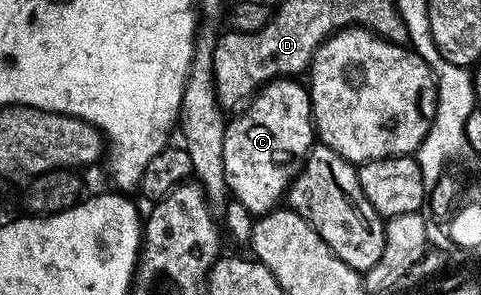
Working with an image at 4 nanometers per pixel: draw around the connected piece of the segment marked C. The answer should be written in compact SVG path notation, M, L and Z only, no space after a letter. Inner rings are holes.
M299 79L271 80L248 101L243 110L237 111L233 116L236 117L233 120L229 119L224 125L224 141L222 142L222 162L228 191L235 200L242 202L246 210L253 214L273 211L285 199L287 190L292 185L292 179L298 175L305 156L314 147L312 97Z

